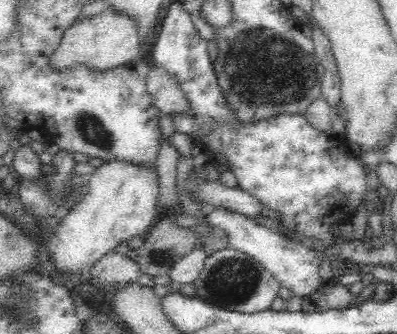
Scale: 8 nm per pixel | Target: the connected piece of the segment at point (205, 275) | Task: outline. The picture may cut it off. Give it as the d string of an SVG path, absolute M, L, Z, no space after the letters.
M230 246L213 251L194 280L196 296L215 307L240 313L257 313L271 309L281 288L278 280L258 260Z

